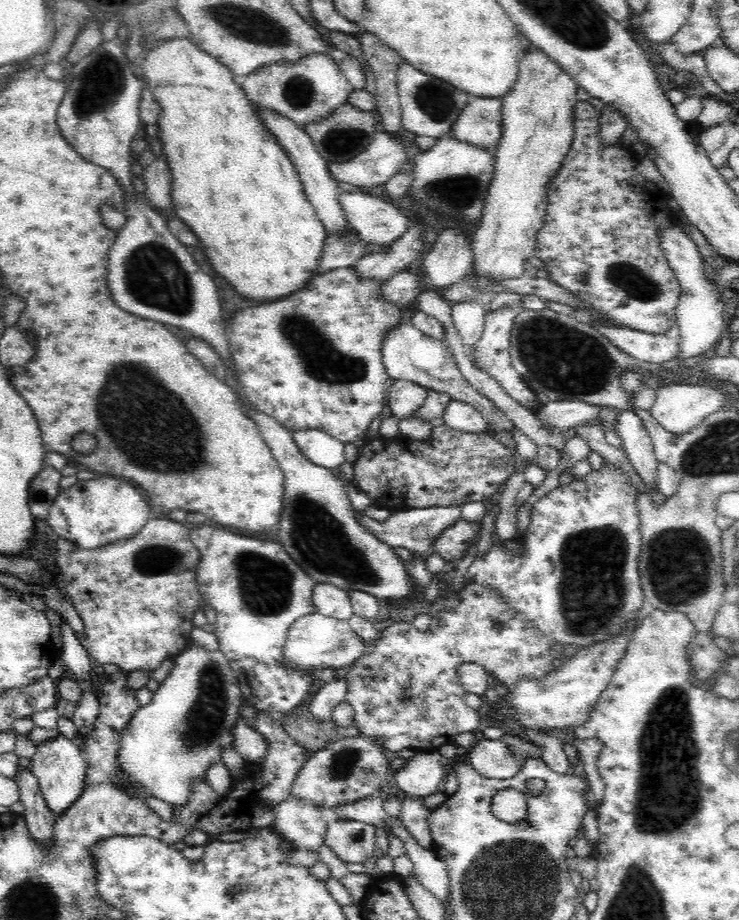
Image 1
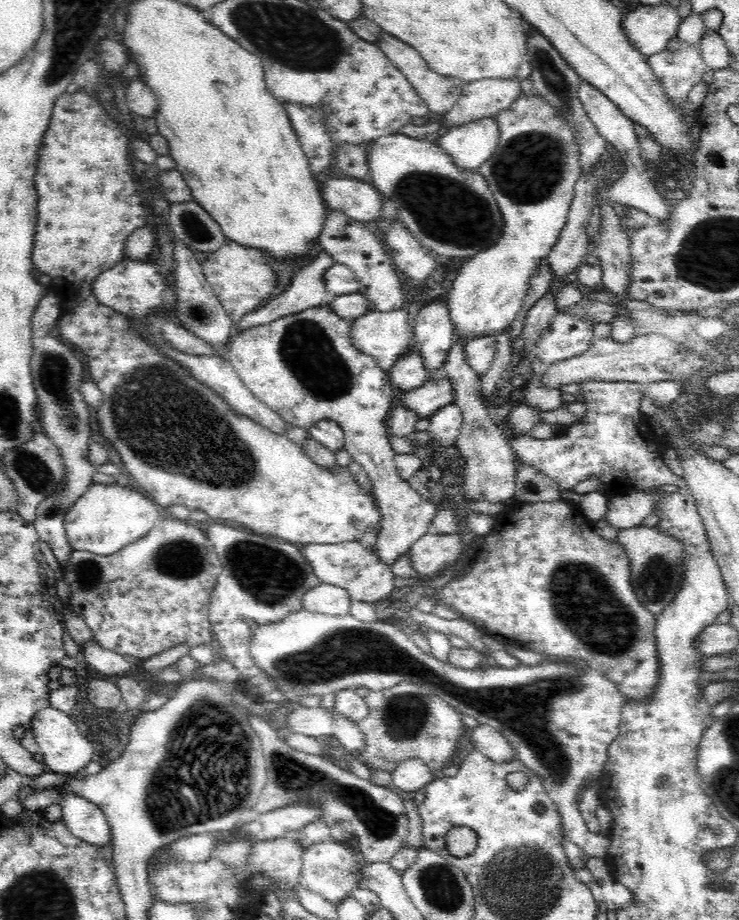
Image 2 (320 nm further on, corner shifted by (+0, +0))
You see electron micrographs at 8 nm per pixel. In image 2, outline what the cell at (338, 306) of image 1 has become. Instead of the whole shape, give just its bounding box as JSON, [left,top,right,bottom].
[228,303,438,566]

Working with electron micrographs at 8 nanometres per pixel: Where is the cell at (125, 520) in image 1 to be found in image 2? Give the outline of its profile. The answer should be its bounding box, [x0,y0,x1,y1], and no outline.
[64,483,160,556]

